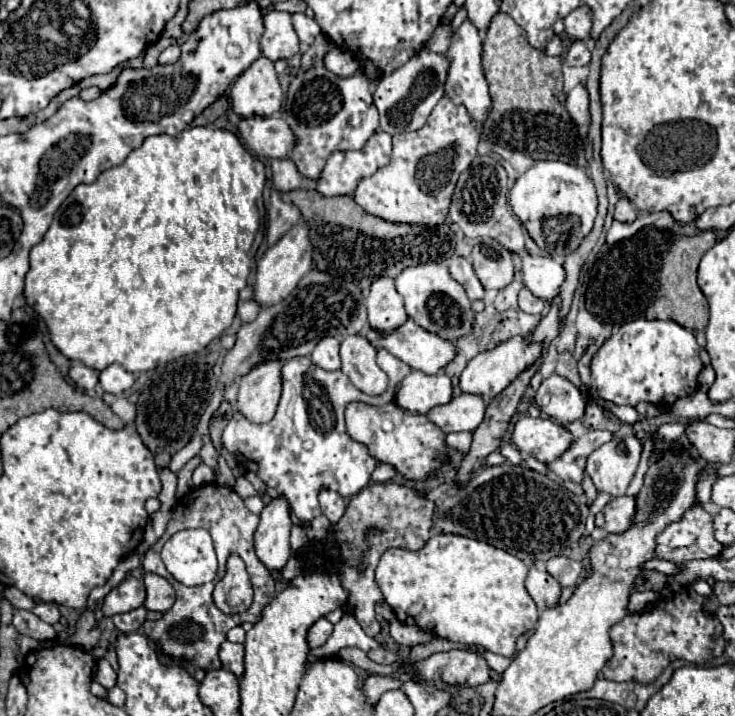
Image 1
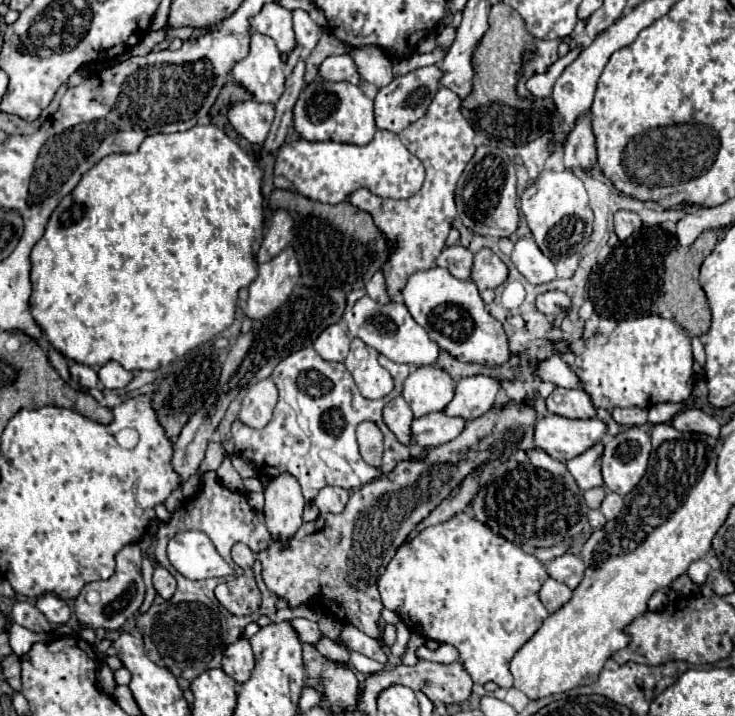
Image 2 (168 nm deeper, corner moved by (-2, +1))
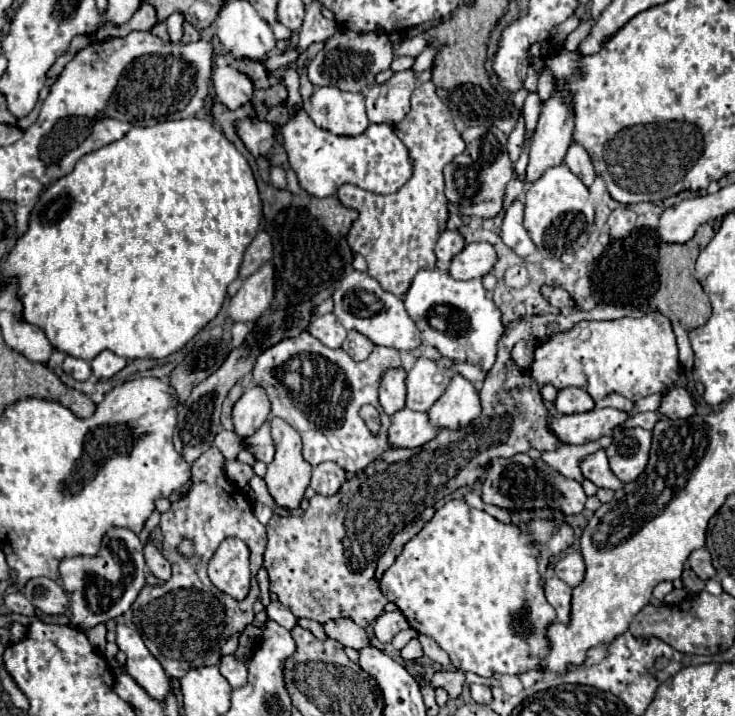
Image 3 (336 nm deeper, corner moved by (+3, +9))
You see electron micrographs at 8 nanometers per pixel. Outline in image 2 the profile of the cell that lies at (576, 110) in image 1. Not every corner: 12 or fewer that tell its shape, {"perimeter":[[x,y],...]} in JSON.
{"perimeter":[[582,113],[564,143],[564,165],[596,165],[590,113]]}

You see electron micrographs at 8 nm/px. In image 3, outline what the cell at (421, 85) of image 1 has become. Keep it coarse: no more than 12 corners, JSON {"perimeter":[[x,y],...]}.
{"perimeter":[[413,69],[365,95],[369,121],[397,125],[417,87]]}

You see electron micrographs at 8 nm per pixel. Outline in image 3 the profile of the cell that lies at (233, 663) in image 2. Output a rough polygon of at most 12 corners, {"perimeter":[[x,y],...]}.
{"perimeter":[[235,655],[223,657],[219,671],[233,689],[247,683],[247,667]]}

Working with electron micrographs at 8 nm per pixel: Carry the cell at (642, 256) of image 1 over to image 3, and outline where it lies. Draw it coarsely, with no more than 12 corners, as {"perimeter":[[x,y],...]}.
{"perimeter":[[655,229],[611,241],[593,299],[703,327],[711,303],[693,275],[713,239],[683,245]]}

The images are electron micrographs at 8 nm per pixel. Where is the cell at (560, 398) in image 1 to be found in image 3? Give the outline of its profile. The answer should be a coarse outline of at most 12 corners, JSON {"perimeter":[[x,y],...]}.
{"perimeter":[[577,387],[561,389],[555,407],[563,415],[595,407],[591,395]]}

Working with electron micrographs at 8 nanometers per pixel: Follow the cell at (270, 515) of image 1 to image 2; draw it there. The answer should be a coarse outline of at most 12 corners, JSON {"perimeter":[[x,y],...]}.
{"perimeter":[[284,473],[264,491],[264,523],[286,543],[306,505],[298,481]]}

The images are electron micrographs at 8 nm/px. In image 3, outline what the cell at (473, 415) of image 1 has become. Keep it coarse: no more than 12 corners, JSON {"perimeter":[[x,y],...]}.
{"perimeter":[[427,413],[391,415],[389,447],[415,449],[437,435]]}

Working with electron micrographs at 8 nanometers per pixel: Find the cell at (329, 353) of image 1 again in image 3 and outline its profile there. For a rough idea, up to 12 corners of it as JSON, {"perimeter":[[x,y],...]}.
{"perimeter":[[333,313],[315,317],[309,333],[333,349],[347,329]]}

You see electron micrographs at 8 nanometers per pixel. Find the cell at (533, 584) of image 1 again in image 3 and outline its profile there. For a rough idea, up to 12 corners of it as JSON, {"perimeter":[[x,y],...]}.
{"perimeter":[[559,577],[545,579],[545,597],[557,621],[571,617],[571,587]]}

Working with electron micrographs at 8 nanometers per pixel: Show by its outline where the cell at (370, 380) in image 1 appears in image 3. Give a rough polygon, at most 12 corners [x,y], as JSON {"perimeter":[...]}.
{"perimeter":[[349,331],[343,349],[355,359],[365,361],[375,347],[359,331]]}

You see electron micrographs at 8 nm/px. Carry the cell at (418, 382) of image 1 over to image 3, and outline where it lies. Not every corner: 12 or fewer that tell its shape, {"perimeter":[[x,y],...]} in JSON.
{"perimeter":[[419,357],[407,373],[407,409],[429,411],[451,373]]}

